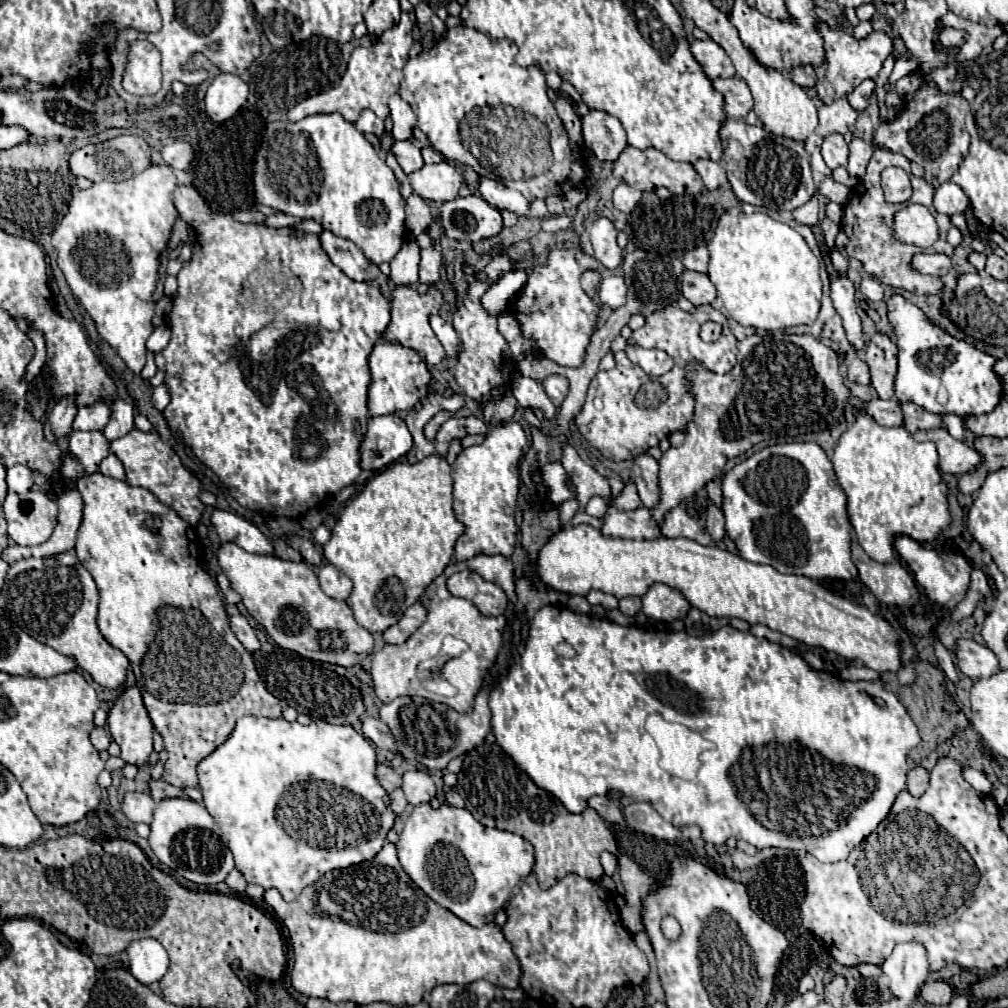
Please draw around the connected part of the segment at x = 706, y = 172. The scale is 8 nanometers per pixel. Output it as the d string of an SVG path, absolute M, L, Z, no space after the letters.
M698 160L694 166L696 166L698 174L702 176L706 190L716 190L716 188L720 188L722 184L728 182L726 172L724 172L724 168L722 168L718 162L712 162L712 160Z

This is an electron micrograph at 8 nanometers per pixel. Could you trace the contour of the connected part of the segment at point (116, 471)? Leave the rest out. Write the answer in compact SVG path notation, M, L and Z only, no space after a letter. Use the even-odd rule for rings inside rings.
M108 454L102 464L100 464L100 472L104 476L110 476L110 478L118 478L118 480L126 480L126 474L124 474L124 466L122 462L114 456L114 454Z

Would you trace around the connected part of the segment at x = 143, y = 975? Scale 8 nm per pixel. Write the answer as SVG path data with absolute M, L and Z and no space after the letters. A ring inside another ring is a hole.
M154 938L134 940L126 952L130 958L130 972L142 984L158 982L168 970L168 952Z

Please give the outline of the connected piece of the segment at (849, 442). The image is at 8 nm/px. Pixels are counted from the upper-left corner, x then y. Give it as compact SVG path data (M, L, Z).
M860 414L842 434L832 464L848 496L848 514L858 544L872 560L892 562L894 538L902 534L916 542L930 542L950 526L948 486L938 472L934 442L916 442L906 428L886 428L870 414Z

